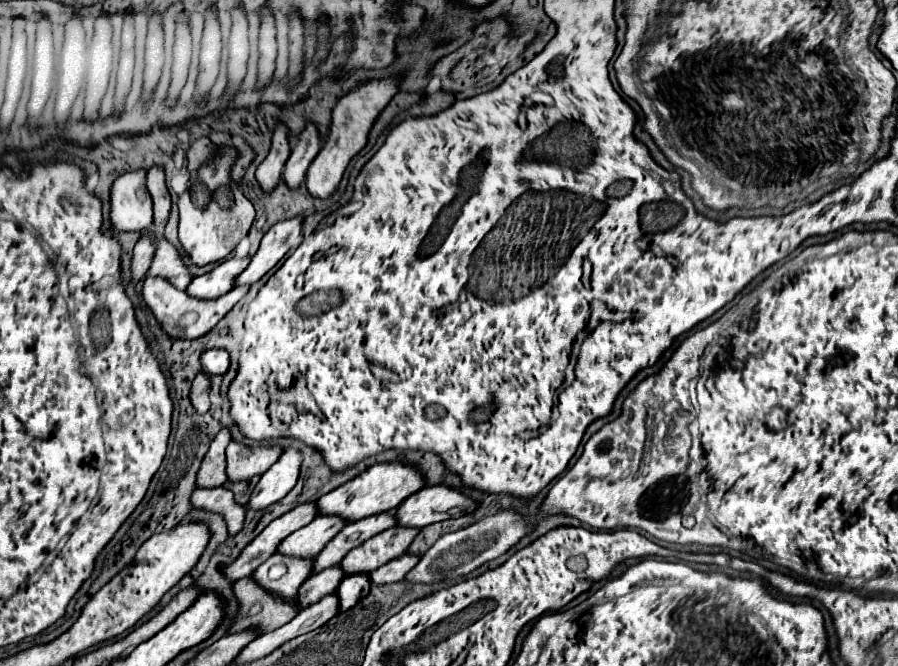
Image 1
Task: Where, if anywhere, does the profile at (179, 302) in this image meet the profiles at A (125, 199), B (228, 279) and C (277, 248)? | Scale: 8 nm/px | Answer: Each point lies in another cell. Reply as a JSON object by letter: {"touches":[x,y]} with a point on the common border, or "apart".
{"A":"apart","B":{"touches":[208,298]},"C":{"touches":[242,284]}}

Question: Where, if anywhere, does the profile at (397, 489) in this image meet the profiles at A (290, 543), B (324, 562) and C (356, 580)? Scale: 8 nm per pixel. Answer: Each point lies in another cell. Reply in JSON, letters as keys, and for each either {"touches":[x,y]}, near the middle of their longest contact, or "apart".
{"A":{"touches":[334,515]},"B":{"touches":[371,514]},"C":"apart"}

